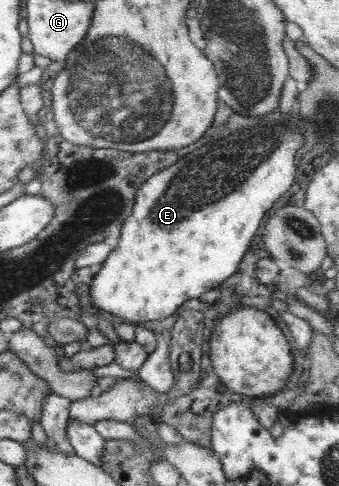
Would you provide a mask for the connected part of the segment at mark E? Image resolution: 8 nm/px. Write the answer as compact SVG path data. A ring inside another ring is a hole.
M282 120L280 122L268 122L266 125L253 125L248 128L240 128L236 132L219 138L212 144L206 144L196 150L185 155L184 158L178 160L176 164L172 164L170 168L166 170L160 170L156 172L152 178L148 178L148 182L144 182L144 186L140 186L140 190L136 192L136 202L133 206L133 210L125 220L124 226L121 228L120 240L117 247L113 247L110 254L106 257L106 260L102 263L102 267L98 270L98 273L93 277L90 286L90 293L92 295L92 304L100 311L104 311L114 316L119 316L132 324L143 324L152 320L168 320L176 318L176 315L194 298L202 298L204 294L208 294L208 290L216 288L220 282L224 282L227 278L230 278L236 270L238 270L239 264L242 262L242 258L248 248L252 245L252 240L260 228L262 221L267 219L267 216L274 211L274 204L280 196L284 196L284 192L288 192L288 188L294 184L296 180L296 156L298 156L298 148L302 146L304 142L304 136L300 136L296 132L296 128L292 126L284 126L284 124L291 124L290 120Z

